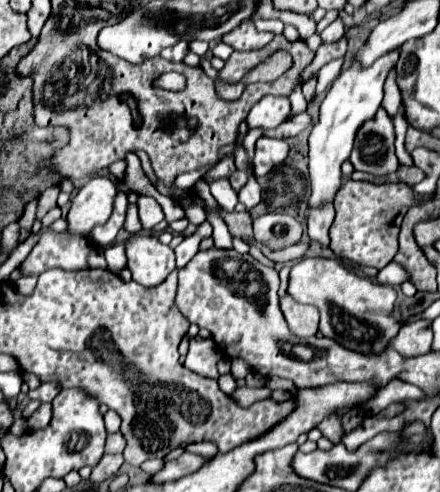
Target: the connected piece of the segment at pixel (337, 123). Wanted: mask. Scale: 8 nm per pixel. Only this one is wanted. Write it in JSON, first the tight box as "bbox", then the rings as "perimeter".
{"bbox":[308,51,398,207],"perimeter":[[[398,51],[390,55],[382,55],[376,59],[370,67],[362,69],[358,63],[348,67],[332,85],[326,99],[320,105],[320,119],[312,127],[312,133],[308,137],[310,143],[310,183],[312,183],[312,195],[308,199],[308,207],[322,207],[332,205],[338,189],[342,187],[342,171],[340,165],[350,157],[354,135],[358,127],[370,119],[380,103],[382,103],[382,85],[388,75],[388,71],[394,67],[398,59]]]}

